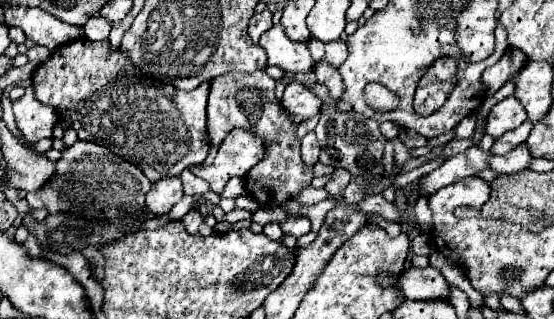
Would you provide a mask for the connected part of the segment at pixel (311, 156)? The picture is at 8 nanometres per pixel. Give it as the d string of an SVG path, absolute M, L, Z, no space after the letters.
M308 132L302 138L302 160L312 166L318 160L318 154L320 154L320 144L318 144L314 132Z

